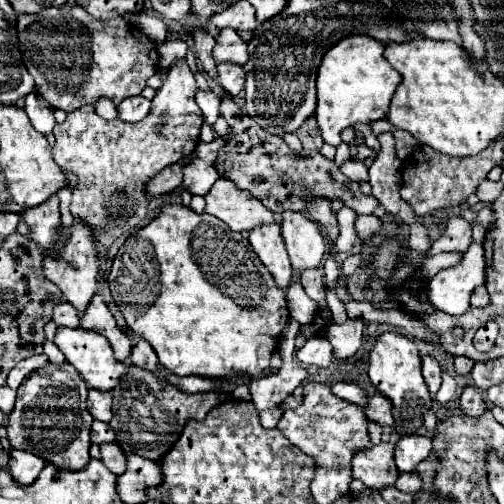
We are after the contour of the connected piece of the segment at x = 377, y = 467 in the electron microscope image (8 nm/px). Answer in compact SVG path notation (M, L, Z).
M380 442L372 448L354 452L352 476L374 490L392 486L398 476L398 468L394 464L394 444Z

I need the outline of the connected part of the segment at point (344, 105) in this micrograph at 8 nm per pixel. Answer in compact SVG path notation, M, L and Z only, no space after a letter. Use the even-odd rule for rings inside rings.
M346 36L338 44L334 44L322 58L316 76L318 88L318 108L316 122L324 142L338 146L340 132L354 124L370 124L374 120L384 118L390 106L390 98L396 92L402 76L390 66L390 62L382 56L386 44L378 40L368 40L368 36Z

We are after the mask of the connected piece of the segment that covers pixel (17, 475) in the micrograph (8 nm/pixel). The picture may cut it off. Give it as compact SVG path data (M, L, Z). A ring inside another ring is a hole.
M10 450L10 462L8 462L8 468L10 468L10 474L12 478L18 482L18 484L32 484L38 474L42 472L44 468L44 460L32 452L24 452L24 450Z

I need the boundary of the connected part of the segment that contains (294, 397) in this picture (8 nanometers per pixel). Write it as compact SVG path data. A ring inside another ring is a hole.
M298 386L292 394L288 394L288 398L282 402L282 408L284 410L292 410L292 408L298 408L298 404L302 402L302 386Z

